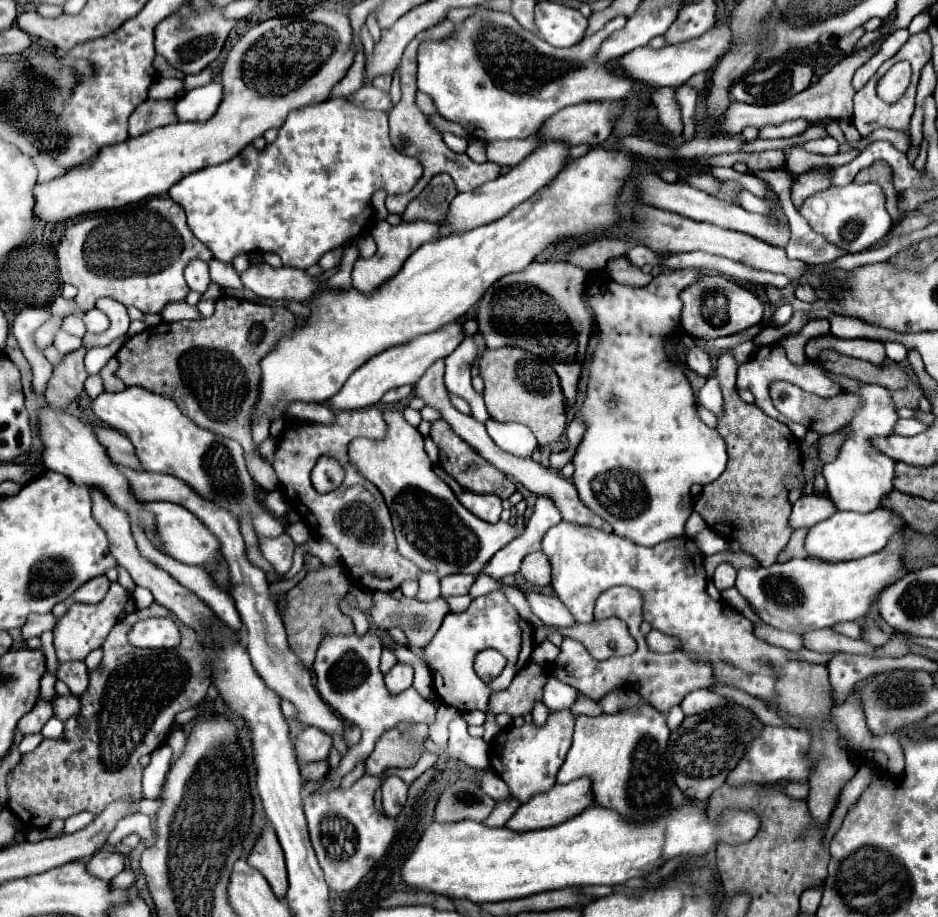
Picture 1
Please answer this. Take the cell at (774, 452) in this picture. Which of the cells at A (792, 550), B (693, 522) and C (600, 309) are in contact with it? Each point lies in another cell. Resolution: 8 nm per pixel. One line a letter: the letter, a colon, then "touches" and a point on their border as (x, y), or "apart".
A: touches (784, 547)
B: touches (700, 516)
C: touches (726, 457)

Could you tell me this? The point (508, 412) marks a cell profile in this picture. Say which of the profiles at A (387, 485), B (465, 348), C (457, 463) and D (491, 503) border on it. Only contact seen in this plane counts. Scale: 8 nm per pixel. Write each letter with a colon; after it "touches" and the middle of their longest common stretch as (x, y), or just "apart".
A: apart
B: touches (485, 405)
C: apart
D: apart

